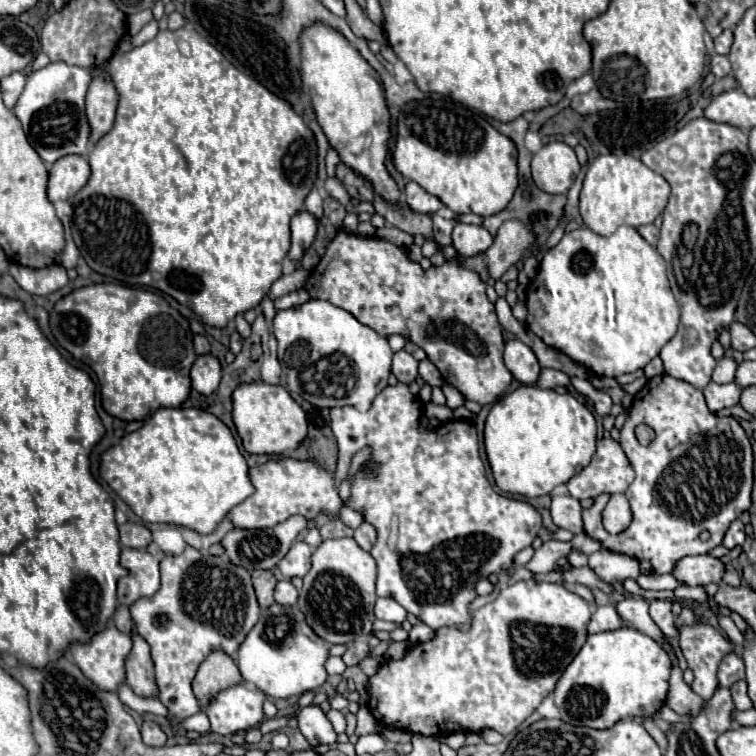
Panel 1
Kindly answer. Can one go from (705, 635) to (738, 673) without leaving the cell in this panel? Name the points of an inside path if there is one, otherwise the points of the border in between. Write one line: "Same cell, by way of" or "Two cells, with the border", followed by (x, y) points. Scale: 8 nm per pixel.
Two cells, with the border (719, 686), (717, 672), (720, 663), (726, 655), (735, 652)

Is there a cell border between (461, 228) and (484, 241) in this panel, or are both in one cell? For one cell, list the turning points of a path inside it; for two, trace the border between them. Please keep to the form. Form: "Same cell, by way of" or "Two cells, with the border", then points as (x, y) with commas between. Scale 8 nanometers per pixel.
Same cell, by way of (466, 230), (483, 245)

